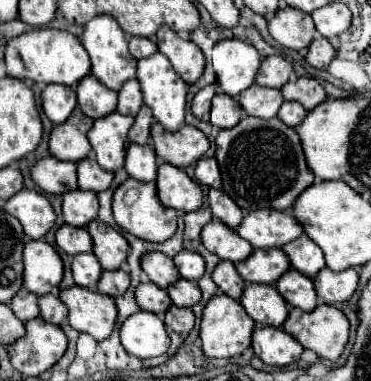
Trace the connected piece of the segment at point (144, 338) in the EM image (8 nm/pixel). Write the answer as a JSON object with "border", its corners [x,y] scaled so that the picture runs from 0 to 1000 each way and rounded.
{"border":[[[375,816],[326,853],[326,900],[348,932],[396,942],[450,927],[461,890],[429,827]]]}

